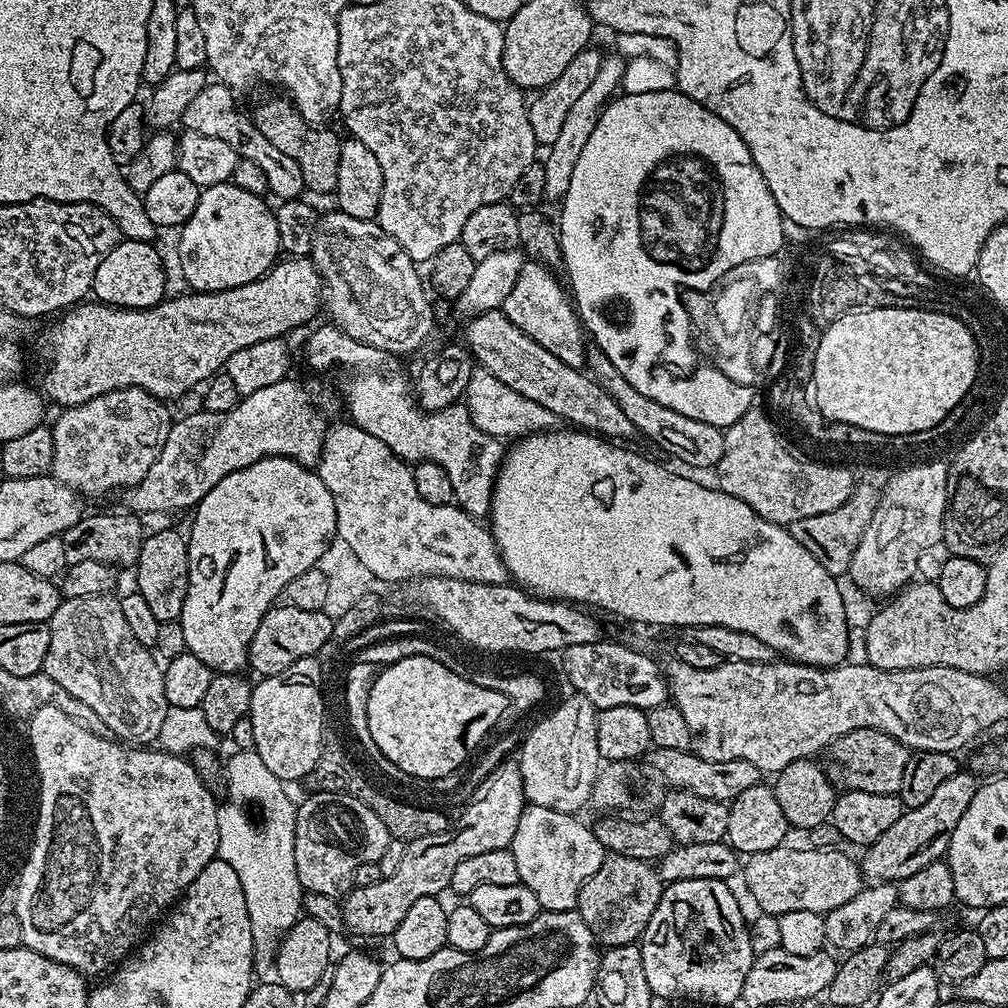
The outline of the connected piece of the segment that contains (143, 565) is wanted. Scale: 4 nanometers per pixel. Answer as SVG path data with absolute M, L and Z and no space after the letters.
M172 528L149 531L145 535L140 557L136 559L135 572L135 591L140 592L142 598L146 598L154 618L162 622L179 621L188 593L188 542L185 533L175 532Z

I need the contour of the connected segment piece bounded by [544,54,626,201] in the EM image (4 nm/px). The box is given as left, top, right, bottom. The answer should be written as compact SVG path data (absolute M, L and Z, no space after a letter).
M619 54L605 55L595 79L583 91L580 98L575 99L574 106L566 114L562 131L553 144L547 145L548 157L544 160L544 192L550 199L559 201L566 194L570 186L570 178L574 178L574 166L578 166L578 157L582 154L590 134L594 134L594 126L598 122L600 113L608 107L610 101L617 95L623 82L625 57Z

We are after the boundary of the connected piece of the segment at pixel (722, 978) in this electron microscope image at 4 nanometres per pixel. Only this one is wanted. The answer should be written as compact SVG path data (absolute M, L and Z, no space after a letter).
M694 878L667 885L660 893L660 901L639 941L642 970L650 982L653 997L664 1000L701 1000L704 1004L732 1004L740 1000L742 986L754 953L744 912L729 885L722 880Z

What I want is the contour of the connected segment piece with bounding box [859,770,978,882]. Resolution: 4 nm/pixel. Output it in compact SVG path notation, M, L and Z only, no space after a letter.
M960 770L934 790L934 798L930 798L930 802L905 810L902 818L898 818L898 822L894 822L894 826L890 826L890 830L886 830L886 834L882 834L882 838L865 851L868 853L864 860L859 861L863 879L868 882L899 882L910 878L910 874L918 874L922 866L941 859L950 846L954 826L958 826L962 814L966 814L966 806L970 806L977 787L977 777L971 771Z

